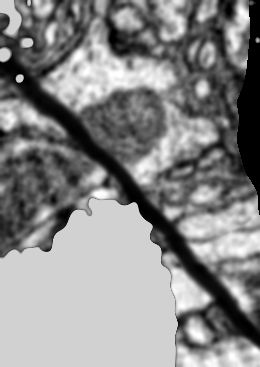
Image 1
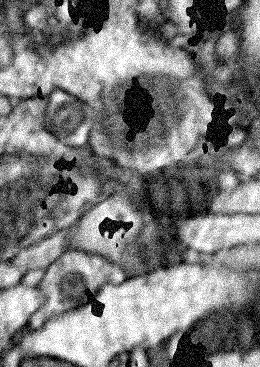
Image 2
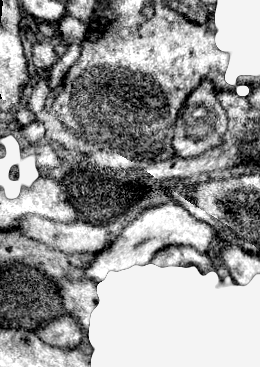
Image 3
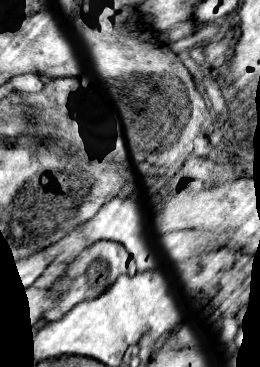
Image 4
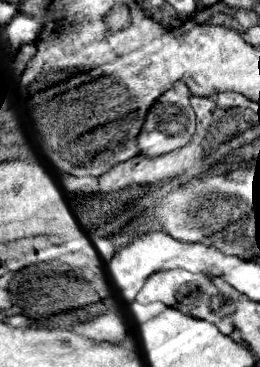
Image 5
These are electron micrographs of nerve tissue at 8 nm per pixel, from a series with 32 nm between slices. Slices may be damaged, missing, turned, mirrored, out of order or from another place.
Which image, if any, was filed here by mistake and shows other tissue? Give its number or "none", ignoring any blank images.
none

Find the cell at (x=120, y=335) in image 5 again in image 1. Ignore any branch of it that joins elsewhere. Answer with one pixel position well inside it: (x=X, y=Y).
(x=196, y=329)

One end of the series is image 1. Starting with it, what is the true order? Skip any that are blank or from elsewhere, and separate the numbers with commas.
1, 2, 4, 3, 5

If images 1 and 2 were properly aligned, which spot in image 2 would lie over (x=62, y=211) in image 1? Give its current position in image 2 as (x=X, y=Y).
(x=85, y=216)

